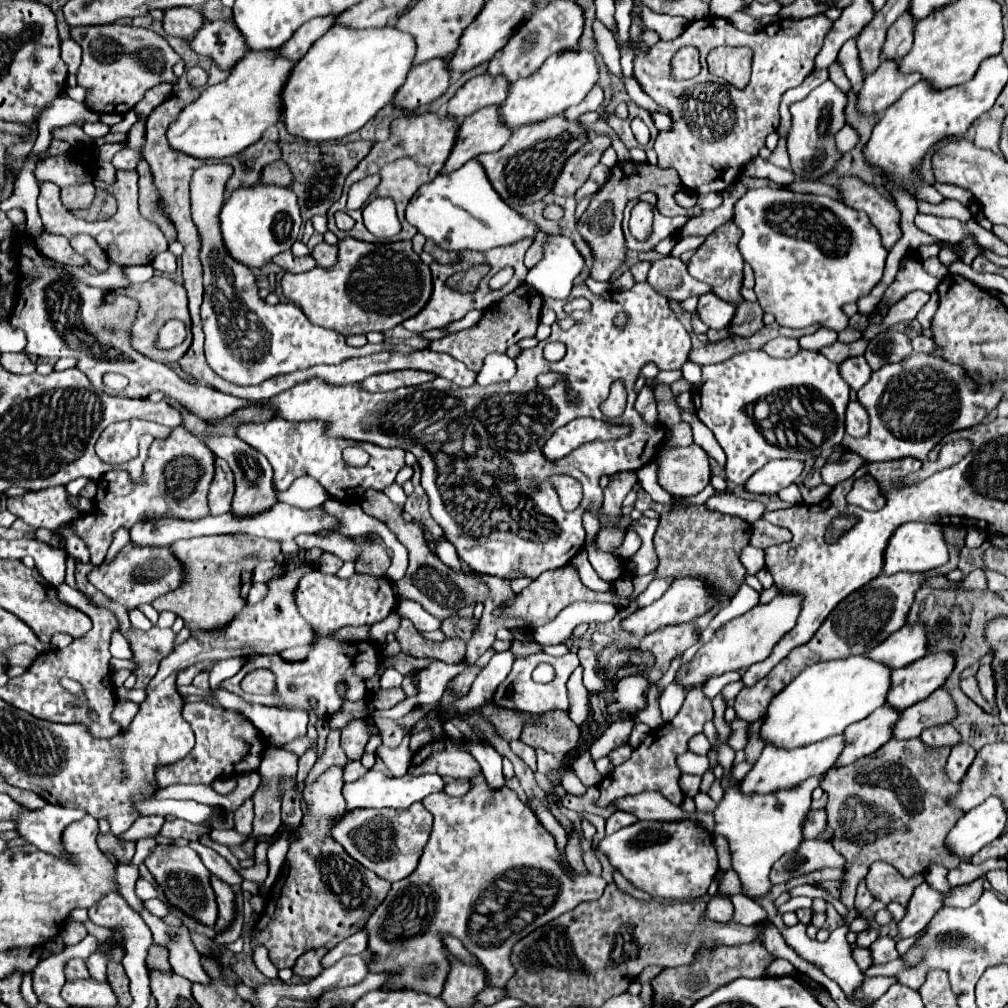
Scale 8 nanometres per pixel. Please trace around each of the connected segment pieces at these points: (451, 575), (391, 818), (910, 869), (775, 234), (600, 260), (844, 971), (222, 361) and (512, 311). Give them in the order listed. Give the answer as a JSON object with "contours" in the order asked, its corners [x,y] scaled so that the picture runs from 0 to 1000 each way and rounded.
{"contours":[[[[364,486],[358,494],[358,504],[362,510],[382,518],[384,524],[394,532],[394,536],[406,548],[406,563],[404,563],[402,571],[392,577],[392,587],[396,593],[416,597],[426,609],[430,609],[438,617],[453,605],[457,605],[461,601],[471,601],[485,593],[485,581],[477,575],[477,571],[473,567],[459,567],[459,565],[449,565],[449,563],[441,562],[438,558],[438,554],[426,544],[424,536],[420,534],[418,524],[410,518],[402,518],[398,514],[398,504],[392,502],[380,488]]],[[[420,796],[408,798],[402,804],[372,804],[354,802],[354,806],[344,806],[336,817],[330,821],[328,829],[344,843],[348,851],[372,865],[384,875],[394,875],[404,871],[416,857],[416,849],[426,833],[430,821],[430,808],[426,808]]],[[[886,732],[864,750],[836,762],[826,760],[816,768],[814,782],[822,790],[818,804],[826,823],[824,837],[838,851],[832,893],[840,901],[846,899],[848,881],[868,853],[882,855],[898,871],[916,867],[926,857],[945,863],[955,855],[938,841],[938,827],[955,810],[953,804],[939,798],[939,792],[949,786],[949,778],[936,768],[939,750],[941,742],[918,742],[914,734]]],[[[751,187],[739,190],[739,194],[731,198],[727,220],[737,228],[733,248],[749,270],[749,292],[753,302],[757,310],[769,313],[773,323],[801,325],[805,321],[814,321],[816,325],[834,329],[840,325],[836,304],[860,294],[876,274],[880,246],[874,242],[872,228],[858,210],[850,210],[834,198],[785,188]]],[[[616,159],[606,167],[606,173],[602,177],[602,181],[586,194],[586,200],[582,204],[582,208],[578,210],[578,214],[574,216],[574,230],[576,234],[586,242],[588,250],[590,250],[590,264],[586,268],[586,276],[588,278],[604,278],[606,272],[616,264],[618,256],[620,256],[620,236],[616,230],[616,218],[618,218],[618,206],[624,198],[632,196],[638,190],[648,190],[654,196],[654,208],[660,210],[660,214],[672,214],[672,212],[680,212],[680,214],[691,215],[695,213],[696,207],[688,204],[687,207],[680,207],[672,204],[670,200],[670,190],[676,187],[676,179],[672,175],[672,171],[668,167],[654,167],[648,163],[634,163],[628,159]]],[[[791,917],[791,919],[785,919],[777,925],[777,931],[783,938],[787,938],[791,942],[791,946],[807,956],[811,956],[822,970],[826,970],[838,984],[838,988],[844,990],[844,984],[854,976],[856,972],[856,966],[852,962],[852,958],[848,956],[848,952],[844,950],[844,938],[840,935],[840,919],[832,919],[828,925],[822,927],[822,931],[818,935],[811,935],[811,933],[805,933],[801,927],[799,927],[799,917]]],[[[205,161],[203,165],[195,167],[189,177],[189,212],[193,224],[199,230],[199,260],[203,282],[199,317],[203,329],[203,355],[213,371],[235,383],[253,383],[277,371],[287,371],[313,361],[336,361],[338,357],[350,353],[364,353],[380,347],[400,351],[414,349],[414,345],[400,339],[378,339],[350,345],[342,341],[342,333],[334,331],[332,327],[307,321],[299,306],[291,300],[277,300],[269,304],[259,298],[251,270],[245,264],[233,260],[219,240],[217,208],[223,200],[223,183],[229,173],[229,163]]],[[[517,282],[511,290],[503,292],[499,298],[489,302],[487,308],[481,310],[471,323],[467,323],[463,327],[457,327],[453,331],[436,335],[436,337],[428,337],[426,345],[434,347],[434,349],[447,351],[449,355],[457,357],[469,369],[475,369],[477,361],[479,361],[479,355],[483,351],[501,349],[507,341],[513,341],[513,337],[517,337],[521,333],[531,333],[531,327],[535,323],[537,304],[539,304],[539,298],[537,298],[535,290],[531,286],[527,286],[525,282]]]]}

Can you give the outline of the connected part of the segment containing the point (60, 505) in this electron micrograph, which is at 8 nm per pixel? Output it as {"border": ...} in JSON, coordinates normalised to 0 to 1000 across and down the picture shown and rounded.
{"border":[[[57,482],[57,484],[45,484],[45,486],[39,486],[39,488],[27,488],[23,492],[11,492],[7,494],[7,506],[11,510],[15,510],[17,514],[21,514],[25,520],[33,522],[33,524],[47,524],[51,528],[57,528],[61,530],[66,538],[70,540],[64,540],[64,546],[72,552],[72,554],[78,554],[82,560],[86,560],[88,556],[88,548],[86,544],[80,540],[80,536],[76,532],[72,532],[72,528],[66,524],[66,520],[76,514],[76,506],[72,502],[68,502],[66,498],[66,488],[64,488],[64,482]]]}

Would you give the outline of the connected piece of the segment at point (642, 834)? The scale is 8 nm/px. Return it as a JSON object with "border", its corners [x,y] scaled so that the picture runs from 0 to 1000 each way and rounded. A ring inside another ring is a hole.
{"border":[[[634,813],[624,821],[616,821],[610,827],[600,829],[594,835],[594,843],[628,879],[658,893],[691,893],[699,889],[713,863],[707,827],[684,813]]]}

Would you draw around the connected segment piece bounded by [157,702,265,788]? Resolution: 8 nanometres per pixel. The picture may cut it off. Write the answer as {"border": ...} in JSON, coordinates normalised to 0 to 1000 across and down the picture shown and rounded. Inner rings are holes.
{"border":[[[189,696],[182,700],[182,712],[188,716],[188,720],[193,726],[193,740],[184,754],[178,754],[176,758],[166,758],[164,762],[156,762],[156,780],[164,782],[168,778],[205,778],[209,780],[217,770],[235,770],[243,766],[239,764],[225,764],[235,760],[237,756],[243,756],[247,752],[247,766],[255,766],[259,758],[259,750],[263,744],[263,732],[261,728],[253,722],[253,718],[245,712],[239,710],[235,704],[219,702],[219,700],[209,700],[205,696]]]}

